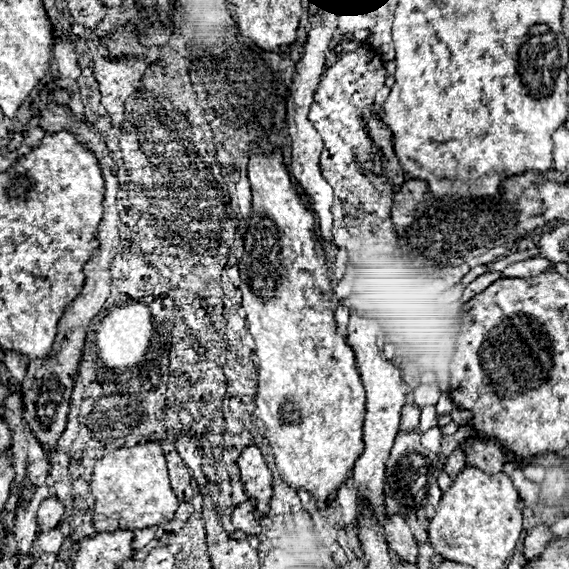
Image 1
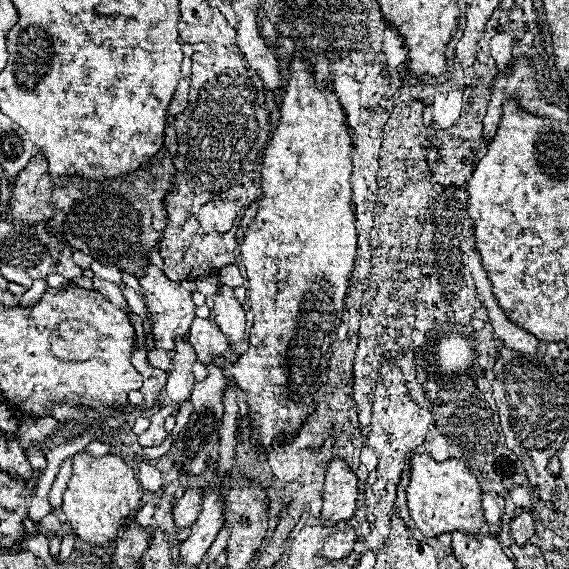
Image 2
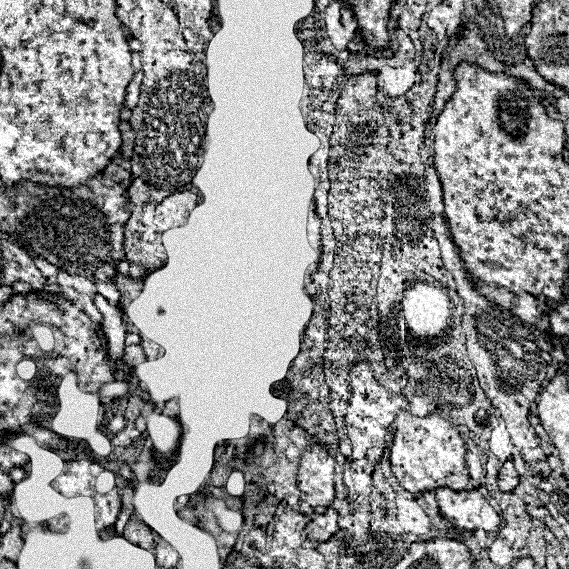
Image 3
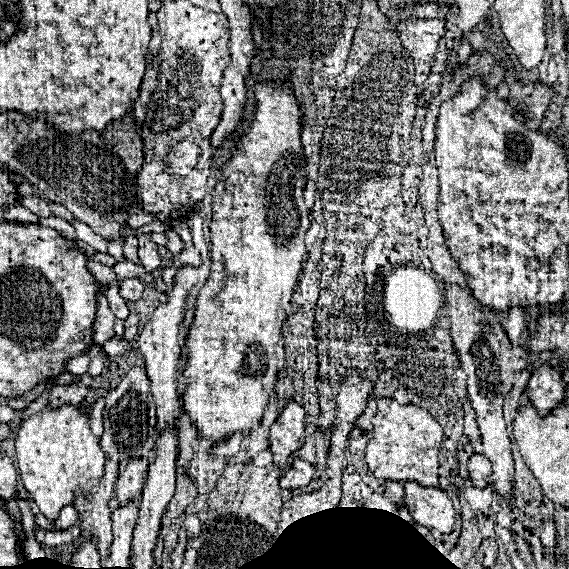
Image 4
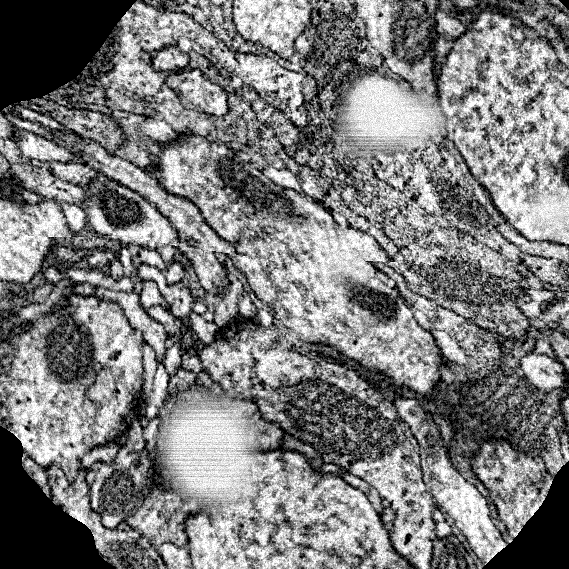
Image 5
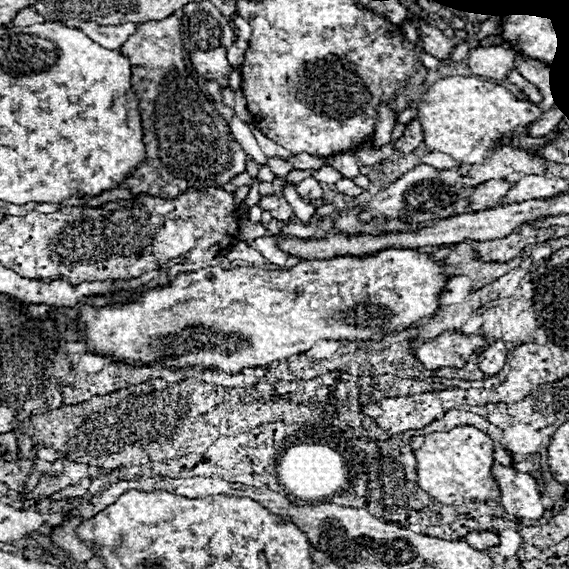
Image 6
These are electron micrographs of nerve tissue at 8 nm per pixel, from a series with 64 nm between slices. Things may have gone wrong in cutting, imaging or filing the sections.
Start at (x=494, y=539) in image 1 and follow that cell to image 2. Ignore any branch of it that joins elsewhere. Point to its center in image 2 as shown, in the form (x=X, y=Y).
(x=103, y=494)

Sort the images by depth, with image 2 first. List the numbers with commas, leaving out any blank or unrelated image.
2, 3, 5, 6, 4, 1

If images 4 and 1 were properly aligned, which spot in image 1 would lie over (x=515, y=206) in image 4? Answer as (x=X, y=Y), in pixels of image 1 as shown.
(x=21, y=237)

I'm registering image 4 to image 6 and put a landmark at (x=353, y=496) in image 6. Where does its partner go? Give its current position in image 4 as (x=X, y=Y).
(x=436, y=341)

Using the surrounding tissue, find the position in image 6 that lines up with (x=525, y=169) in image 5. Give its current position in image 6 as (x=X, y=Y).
(x=179, y=538)

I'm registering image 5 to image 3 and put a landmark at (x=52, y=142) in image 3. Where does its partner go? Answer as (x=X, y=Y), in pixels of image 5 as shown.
(x=247, y=511)

